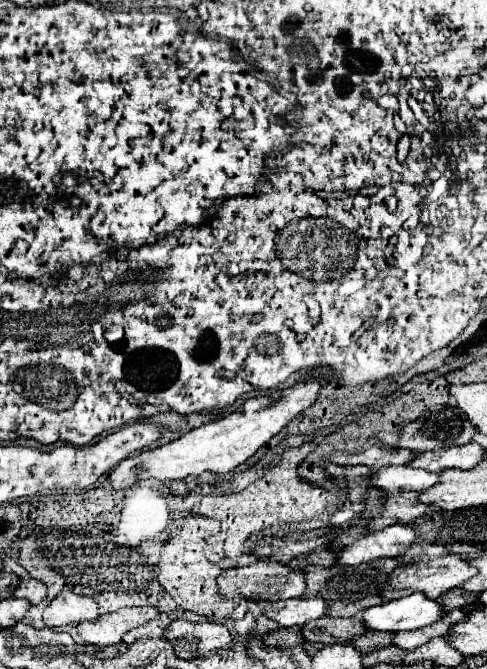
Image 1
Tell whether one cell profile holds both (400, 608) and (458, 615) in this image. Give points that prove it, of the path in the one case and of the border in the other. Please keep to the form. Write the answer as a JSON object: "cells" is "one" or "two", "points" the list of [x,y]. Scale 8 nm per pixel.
{"cells":"two","points":[[392,634],[399,634],[405,631],[411,632],[415,629],[432,625],[442,617],[443,612]]}

